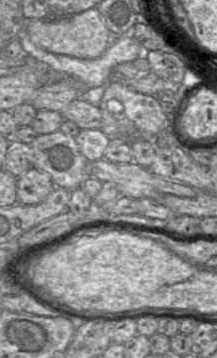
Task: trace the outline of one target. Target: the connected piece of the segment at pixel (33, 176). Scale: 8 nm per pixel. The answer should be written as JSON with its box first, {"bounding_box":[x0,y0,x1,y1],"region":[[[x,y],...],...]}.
{"bounding_box":[16,168,54,205],"region":[[[29,168],[17,178],[16,204],[36,205],[44,201],[54,188],[46,172]]]}

